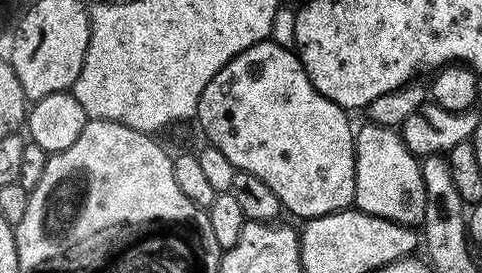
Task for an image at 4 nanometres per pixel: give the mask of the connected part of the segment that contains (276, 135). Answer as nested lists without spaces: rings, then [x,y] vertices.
[[[272,40],[260,41],[255,43],[255,47],[247,47],[247,51],[243,51],[239,55],[235,55],[235,59],[231,59],[231,63],[227,63],[217,72],[215,79],[211,79],[211,83],[207,83],[207,87],[203,87],[203,95],[197,104],[196,120],[201,121],[201,129],[205,132],[205,141],[214,145],[219,151],[223,151],[224,157],[237,168],[238,173],[250,173],[255,175],[255,179],[263,179],[263,183],[267,183],[267,187],[271,187],[271,191],[275,191],[275,195],[279,195],[281,200],[281,208],[286,214],[294,213],[300,219],[308,219],[310,217],[322,217],[328,213],[338,213],[340,209],[347,209],[353,205],[353,196],[355,195],[355,125],[349,122],[350,114],[338,107],[331,99],[327,99],[320,91],[313,86],[311,79],[307,75],[307,71],[303,67],[300,57],[297,56],[293,49],[285,49]]]

